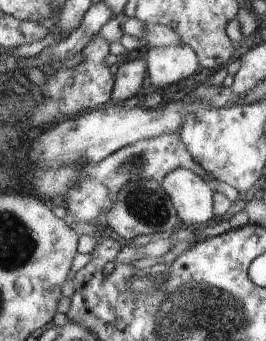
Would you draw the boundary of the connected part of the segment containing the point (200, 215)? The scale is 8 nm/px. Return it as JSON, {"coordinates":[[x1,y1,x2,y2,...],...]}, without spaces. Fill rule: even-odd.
{"coordinates":[[177,168,166,176,162,184,172,197,181,220,187,225,208,224,216,216,216,192,197,172]]}

